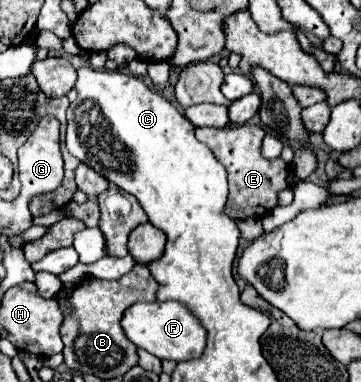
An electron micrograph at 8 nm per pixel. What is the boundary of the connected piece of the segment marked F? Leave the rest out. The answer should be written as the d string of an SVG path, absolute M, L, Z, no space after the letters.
M138 302L132 304L122 318L122 328L130 342L134 342L138 348L148 350L150 354L158 356L160 360L190 360L198 358L204 352L206 346L206 332L198 324L198 318L190 314L190 310L184 304L178 302Z

